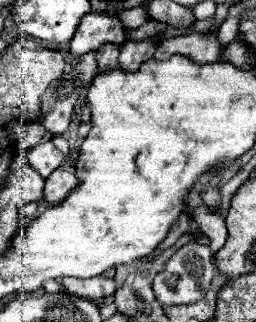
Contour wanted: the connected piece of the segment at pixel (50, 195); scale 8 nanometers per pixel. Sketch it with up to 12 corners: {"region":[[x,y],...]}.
{"region":[[72,162],[46,178],[44,200],[62,202],[80,180]]}

